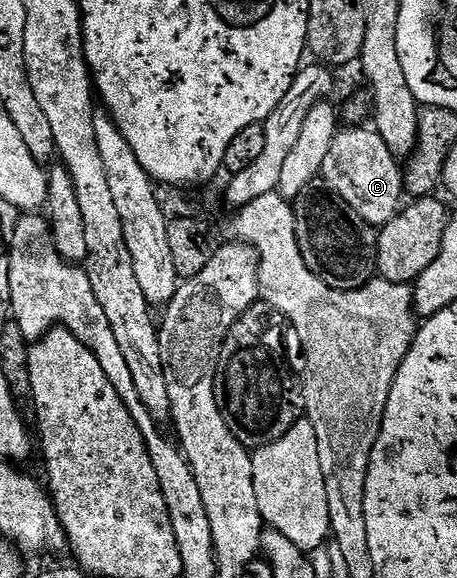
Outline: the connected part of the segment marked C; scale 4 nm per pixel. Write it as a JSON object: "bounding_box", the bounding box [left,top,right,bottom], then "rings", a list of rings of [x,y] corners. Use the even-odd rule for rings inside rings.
{"bounding_box":[321,128,404,228],"rings":[[[358,128],[339,129],[324,160],[321,177],[339,196],[348,200],[368,224],[381,228],[391,222],[404,205],[404,170],[399,159],[388,152],[388,144],[384,144],[377,130],[354,129]]]}

